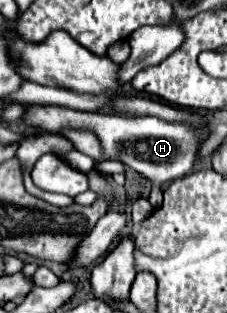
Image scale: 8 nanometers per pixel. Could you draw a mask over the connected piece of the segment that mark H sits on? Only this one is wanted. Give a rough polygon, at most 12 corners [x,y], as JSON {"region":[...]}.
{"region":[[26,106],[30,128],[92,130],[104,160],[160,186],[186,176],[202,134],[158,118]]}

